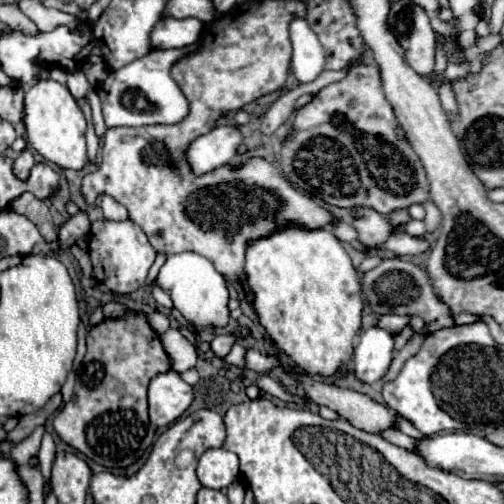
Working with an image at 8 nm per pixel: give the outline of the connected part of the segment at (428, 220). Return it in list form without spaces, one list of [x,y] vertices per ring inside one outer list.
[[[426,202],[426,204],[424,204],[424,208],[426,208],[426,218],[424,218],[424,224],[426,224],[428,232],[432,232],[432,230],[436,230],[436,228],[438,228],[438,224],[440,224],[442,216],[440,216],[440,210],[438,210],[432,202]]]

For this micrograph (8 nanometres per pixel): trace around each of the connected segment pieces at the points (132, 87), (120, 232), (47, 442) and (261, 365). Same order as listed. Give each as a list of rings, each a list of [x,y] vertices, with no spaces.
[[[196,44],[180,50],[150,50],[132,64],[110,70],[110,74],[96,84],[96,94],[102,102],[106,126],[148,126],[148,124],[176,124],[188,114],[188,100],[170,76],[170,66],[184,54],[196,50]]]
[[[96,220],[90,226],[88,236],[88,254],[94,268],[94,278],[102,282],[114,294],[130,294],[144,286],[150,266],[154,264],[156,250],[148,244],[142,228],[136,226],[132,220]]]
[[[46,432],[44,438],[42,438],[42,446],[40,446],[40,454],[38,454],[38,460],[40,460],[40,468],[42,468],[42,476],[44,476],[44,496],[48,490],[51,489],[50,478],[52,464],[54,462],[54,440],[52,436]]]
[[[248,350],[246,354],[246,366],[254,372],[260,374],[268,374],[274,368],[280,368],[280,360],[276,356],[268,356],[268,354],[260,354],[258,350]]]

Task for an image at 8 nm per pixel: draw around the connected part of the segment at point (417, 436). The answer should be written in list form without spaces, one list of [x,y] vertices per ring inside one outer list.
[[[396,416],[396,422],[400,424],[400,428],[384,430],[384,432],[382,432],[382,436],[384,436],[388,442],[392,442],[392,444],[396,444],[396,446],[400,446],[400,448],[406,448],[406,450],[412,450],[412,452],[414,452],[414,450],[418,448],[418,442],[428,438],[428,436],[424,436],[424,434],[418,432],[418,430],[414,430],[414,434],[412,434],[410,424],[404,422],[404,420],[398,418],[398,416]]]

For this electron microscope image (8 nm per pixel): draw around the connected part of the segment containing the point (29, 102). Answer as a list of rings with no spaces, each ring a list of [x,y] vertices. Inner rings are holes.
[[[40,80],[36,86],[26,90],[24,98],[24,126],[28,132],[28,142],[32,148],[44,156],[46,160],[54,162],[62,170],[82,170],[88,162],[86,156],[86,118],[76,102],[76,98],[68,92],[64,84],[58,84],[54,80]]]

